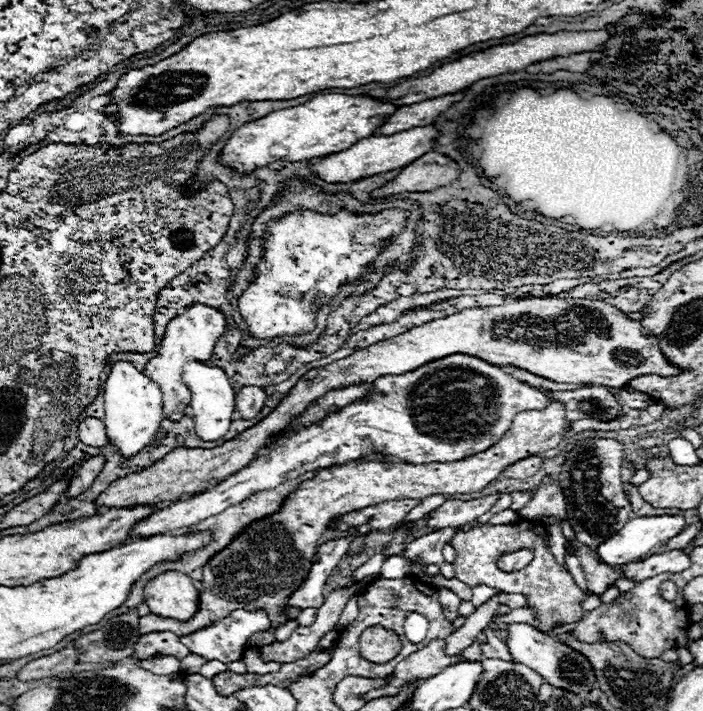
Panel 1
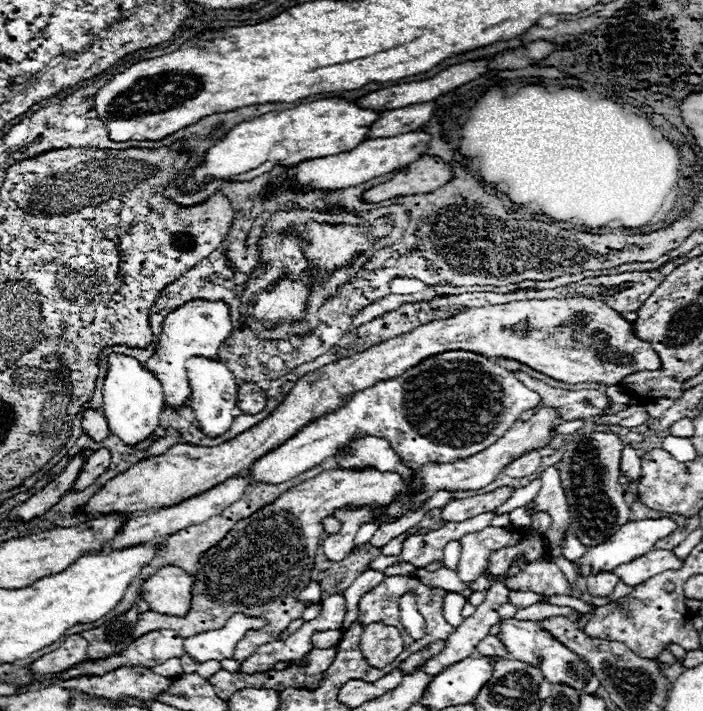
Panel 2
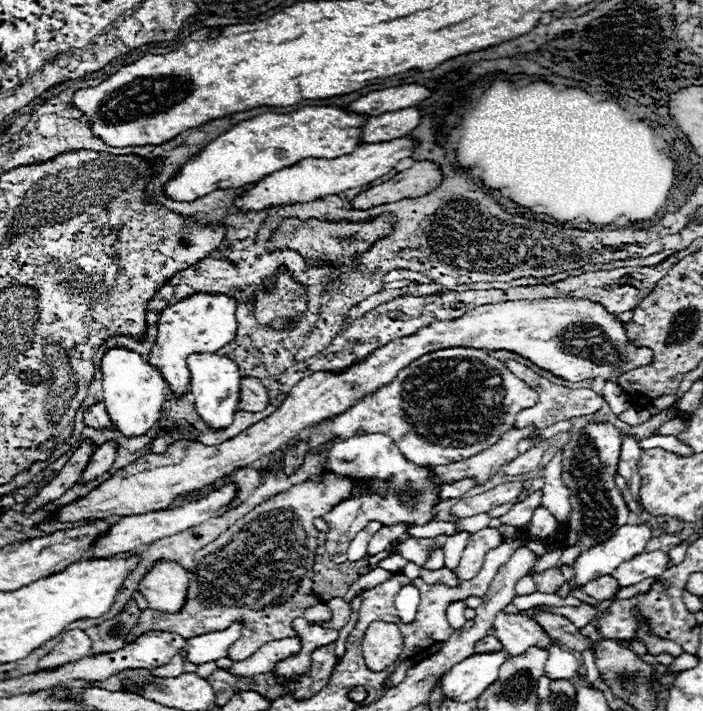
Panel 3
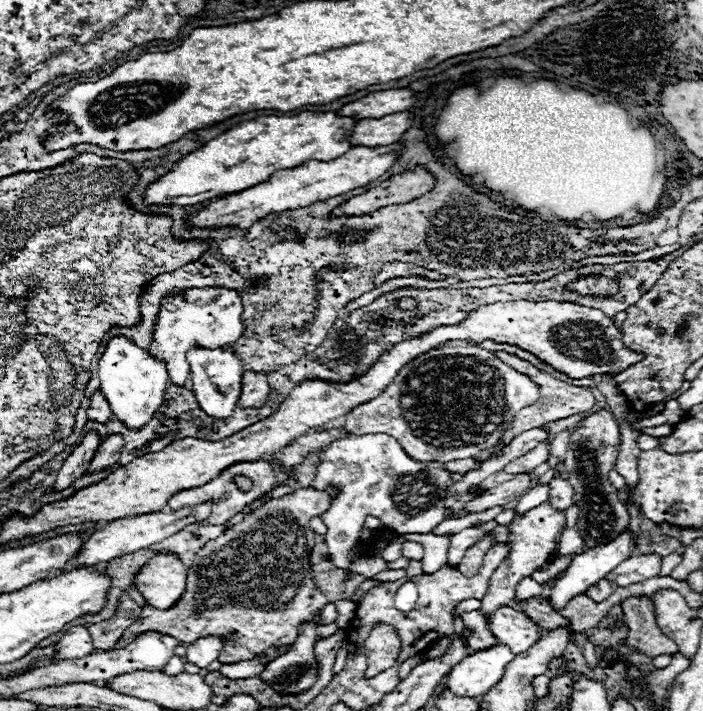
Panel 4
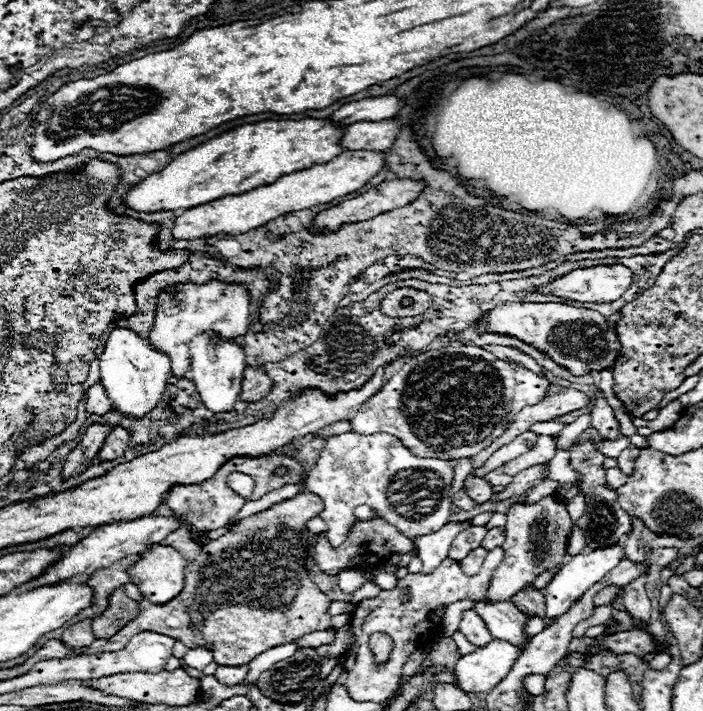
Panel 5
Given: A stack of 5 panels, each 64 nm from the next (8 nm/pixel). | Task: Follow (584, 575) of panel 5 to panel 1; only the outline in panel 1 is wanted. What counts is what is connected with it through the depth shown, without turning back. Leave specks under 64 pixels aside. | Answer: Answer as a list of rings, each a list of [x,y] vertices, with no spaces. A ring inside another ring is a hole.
[[[636,516],[630,518],[616,536],[596,548],[600,560],[622,566],[652,552],[658,544],[680,534],[686,526],[684,516]]]

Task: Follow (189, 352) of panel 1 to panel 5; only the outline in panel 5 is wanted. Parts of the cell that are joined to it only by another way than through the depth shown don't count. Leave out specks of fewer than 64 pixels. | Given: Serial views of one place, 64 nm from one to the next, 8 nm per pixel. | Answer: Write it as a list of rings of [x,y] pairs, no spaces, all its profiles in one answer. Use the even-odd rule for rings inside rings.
[[[208,282],[204,286],[180,284],[172,288],[164,288],[158,296],[156,320],[150,332],[150,344],[170,356],[172,374],[176,378],[184,378],[190,366],[188,344],[196,334],[214,332],[222,340],[232,340],[244,336],[248,330],[248,290],[236,284],[224,282]]]

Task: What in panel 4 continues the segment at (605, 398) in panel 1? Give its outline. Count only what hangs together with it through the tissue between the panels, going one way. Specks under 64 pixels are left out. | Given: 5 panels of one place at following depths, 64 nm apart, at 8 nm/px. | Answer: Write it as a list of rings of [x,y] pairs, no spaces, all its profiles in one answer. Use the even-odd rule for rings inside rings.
[[[496,352],[496,356],[498,356],[500,360],[504,360],[508,366],[512,366],[514,370],[518,370],[518,372],[522,372],[522,374],[528,374],[528,376],[538,384],[538,388],[540,388],[540,398],[538,398],[538,402],[532,404],[532,406],[528,406],[528,408],[524,408],[524,410],[520,410],[520,412],[516,414],[516,420],[512,422],[510,432],[508,432],[508,434],[504,432],[504,436],[502,436],[504,442],[510,442],[514,436],[518,436],[518,434],[522,434],[522,432],[526,432],[526,430],[530,430],[530,428],[542,428],[542,426],[546,426],[546,424],[550,424],[550,422],[568,418],[568,416],[572,416],[572,414],[588,412],[588,410],[594,408],[596,398],[594,398],[594,394],[592,394],[590,390],[584,390],[584,388],[578,388],[578,386],[570,386],[570,384],[558,382],[558,380],[554,380],[552,376],[548,376],[548,374],[540,372],[538,368],[534,368],[530,362],[524,362],[524,360],[520,360],[520,358],[516,358],[516,356],[510,356],[510,354],[506,354],[506,352]]]

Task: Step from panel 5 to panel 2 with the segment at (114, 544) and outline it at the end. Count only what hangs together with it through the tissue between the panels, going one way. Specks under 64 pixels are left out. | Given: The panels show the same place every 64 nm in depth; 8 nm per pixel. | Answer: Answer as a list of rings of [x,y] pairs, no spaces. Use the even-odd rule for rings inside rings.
[[[446,352],[432,356],[398,378],[380,380],[372,388],[354,394],[342,408],[328,416],[316,418],[312,424],[288,438],[280,448],[256,460],[250,470],[224,480],[216,488],[150,514],[132,514],[108,550],[152,542],[156,538],[176,534],[188,526],[202,524],[210,516],[216,516],[230,504],[238,502],[248,486],[256,482],[288,482],[294,476],[322,464],[328,456],[336,456],[340,448],[346,448],[348,442],[358,438],[386,438],[392,450],[412,466],[422,466],[428,462],[456,462],[460,458],[474,456],[504,436],[520,412],[532,410],[540,402],[540,394],[526,388],[512,372],[504,370],[494,360],[480,354]]]

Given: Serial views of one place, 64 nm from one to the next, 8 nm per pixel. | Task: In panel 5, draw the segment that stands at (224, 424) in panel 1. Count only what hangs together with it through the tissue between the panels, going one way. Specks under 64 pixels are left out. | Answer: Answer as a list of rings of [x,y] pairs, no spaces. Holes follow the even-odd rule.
[[[204,334],[196,336],[190,344],[190,378],[196,386],[196,392],[200,394],[200,400],[212,412],[230,412],[238,402],[244,368],[244,352],[234,340],[220,342],[214,336]]]

